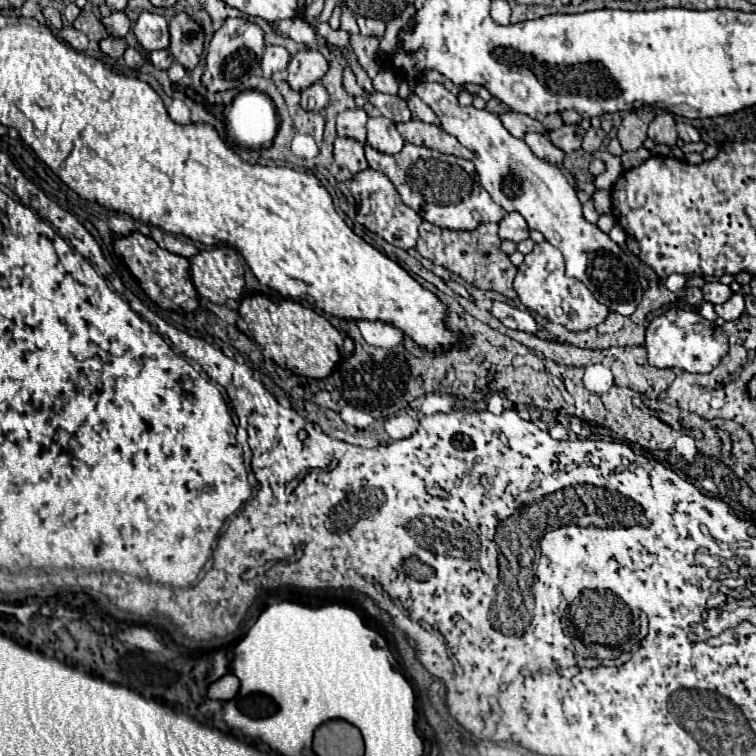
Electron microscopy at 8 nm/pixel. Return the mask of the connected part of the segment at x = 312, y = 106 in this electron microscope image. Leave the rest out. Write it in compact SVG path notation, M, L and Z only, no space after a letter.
M320 82L302 90L302 108L304 110L320 112L322 108L326 108L326 104L328 104L328 92L324 90L324 86Z

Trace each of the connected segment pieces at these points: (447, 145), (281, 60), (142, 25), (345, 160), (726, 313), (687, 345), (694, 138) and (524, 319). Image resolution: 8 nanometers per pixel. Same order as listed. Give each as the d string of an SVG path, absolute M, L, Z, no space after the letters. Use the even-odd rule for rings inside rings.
M408 120L408 122L396 122L396 130L400 132L400 136L406 142L412 142L416 146L434 148L444 154L462 156L466 160L472 158L472 152L466 150L462 144L458 144L458 140L454 136L446 134L444 130L440 130L432 124L422 124L420 120Z
M266 46L260 68L262 68L262 76L264 78L272 78L274 72L282 72L286 70L290 60L290 54L286 52L286 48L282 46Z
M142 12L138 16L134 24L134 36L146 52L162 50L162 48L168 48L170 44L166 18L160 14L152 14L152 12Z
M336 138L336 142L334 142L334 162L340 168L348 168L352 174L368 168L362 144L352 140L352 138Z
M732 294L730 300L726 300L720 306L714 306L714 310L722 320L738 320L740 314L744 312L744 297L740 294Z
M670 308L648 324L644 346L648 350L648 362L656 368L680 368L694 374L706 374L712 372L728 352L728 336L716 322L708 322L694 310Z
M678 122L676 124L676 130L678 130L678 136L684 140L684 142L698 142L700 140L700 134L694 126L686 124L686 122Z
M492 302L492 310L490 310L490 312L492 312L504 326L508 326L508 328L522 330L522 332L528 332L528 334L540 332L540 326L534 322L532 314L526 312L526 310L512 308L512 306L506 304L506 302Z

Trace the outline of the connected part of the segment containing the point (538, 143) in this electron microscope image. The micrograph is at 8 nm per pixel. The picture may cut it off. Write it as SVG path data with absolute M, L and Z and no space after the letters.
M528 132L526 134L526 144L530 144L530 150L542 158L542 160L548 160L552 164L562 164L564 160L564 152L560 148L556 148L544 134L538 134L538 132Z

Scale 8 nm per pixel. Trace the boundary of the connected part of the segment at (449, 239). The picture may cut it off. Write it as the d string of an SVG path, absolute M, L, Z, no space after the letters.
M424 220L420 224L420 238L418 238L416 250L430 262L448 268L450 272L462 276L466 282L474 284L480 290L494 290L494 292L504 294L506 298L516 298L512 282L518 268L500 250L498 224L480 224L472 232L458 232L458 230L438 228Z

